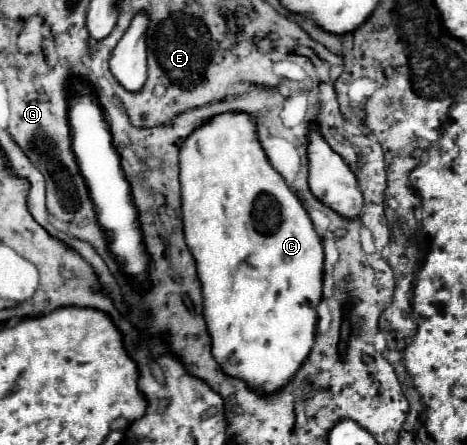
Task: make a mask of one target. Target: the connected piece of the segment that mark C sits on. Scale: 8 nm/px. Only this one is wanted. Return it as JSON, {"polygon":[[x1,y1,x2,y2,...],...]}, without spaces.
{"polygon":[[223,112,209,118,205,124,195,128,183,142,179,152,181,164,181,214,183,214,183,230,185,242,197,262,197,274,203,284,203,314,207,318,207,328,213,340,213,354,215,360,223,366,223,372,235,378,243,378,255,392,271,394,285,386,289,378,293,378,295,370,299,370,301,362,311,352,315,332,317,332,317,304,321,300,321,286,323,286,323,242,317,234,307,210,303,208,297,194,287,186,285,178,271,166,261,142,259,130,253,116,245,112]]}

